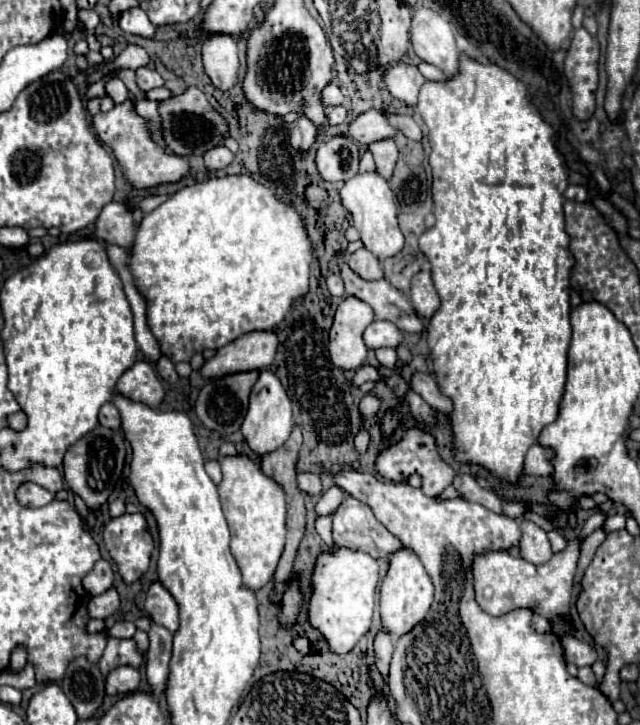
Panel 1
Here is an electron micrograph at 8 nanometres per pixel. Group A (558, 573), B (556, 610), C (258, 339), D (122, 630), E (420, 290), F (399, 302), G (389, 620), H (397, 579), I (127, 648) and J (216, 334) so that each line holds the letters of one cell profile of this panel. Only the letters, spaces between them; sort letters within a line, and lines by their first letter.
A B
C
D
E
F
G H
I
J

